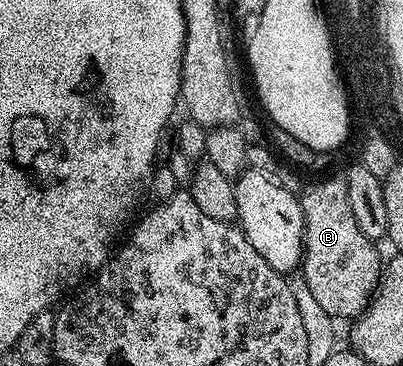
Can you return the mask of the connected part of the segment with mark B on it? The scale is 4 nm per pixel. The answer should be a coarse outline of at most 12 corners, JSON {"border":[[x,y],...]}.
{"border":[[342,177],[299,196],[302,272],[336,321],[380,286],[377,244]]}

